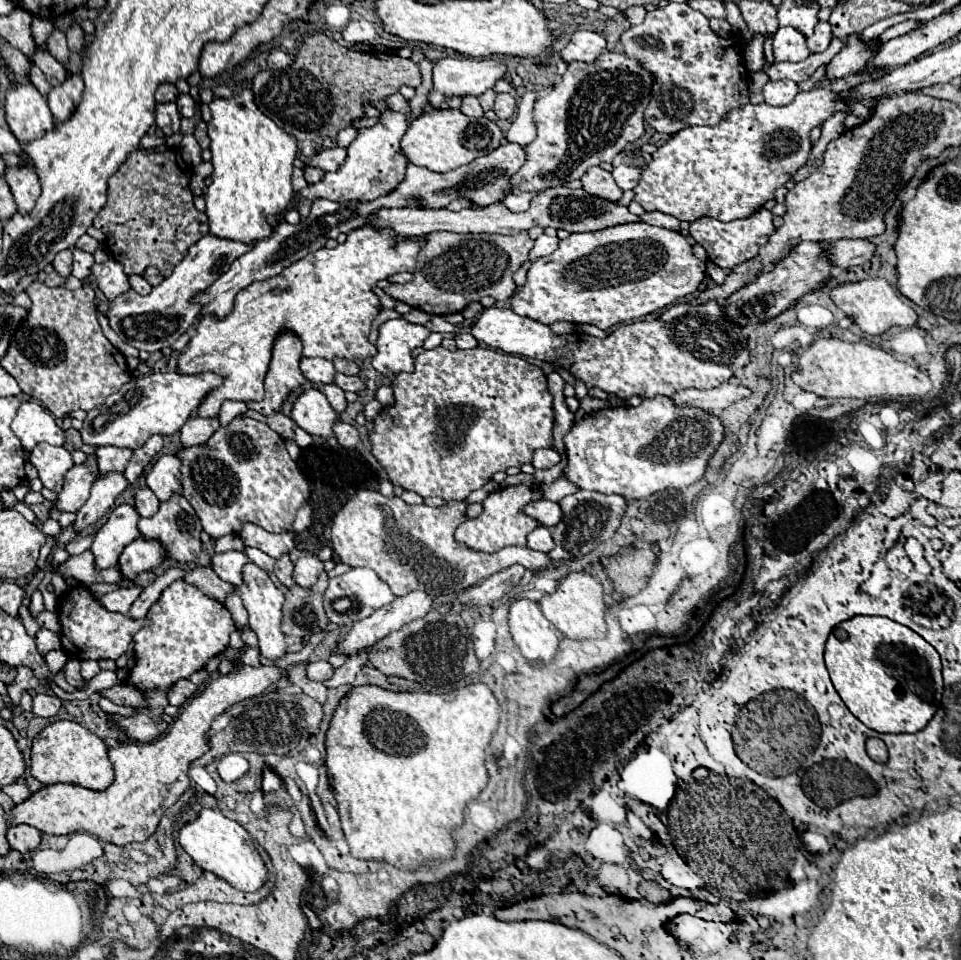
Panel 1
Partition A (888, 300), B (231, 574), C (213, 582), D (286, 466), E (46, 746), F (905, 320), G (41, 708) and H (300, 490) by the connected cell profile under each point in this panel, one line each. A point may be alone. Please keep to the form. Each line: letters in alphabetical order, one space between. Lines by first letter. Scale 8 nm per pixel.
A F
B
C
D H
E
G

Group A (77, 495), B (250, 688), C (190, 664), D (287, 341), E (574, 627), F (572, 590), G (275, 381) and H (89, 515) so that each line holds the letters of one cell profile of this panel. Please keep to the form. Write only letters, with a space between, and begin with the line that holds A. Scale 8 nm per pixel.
A
B
C
D G
E F
H

